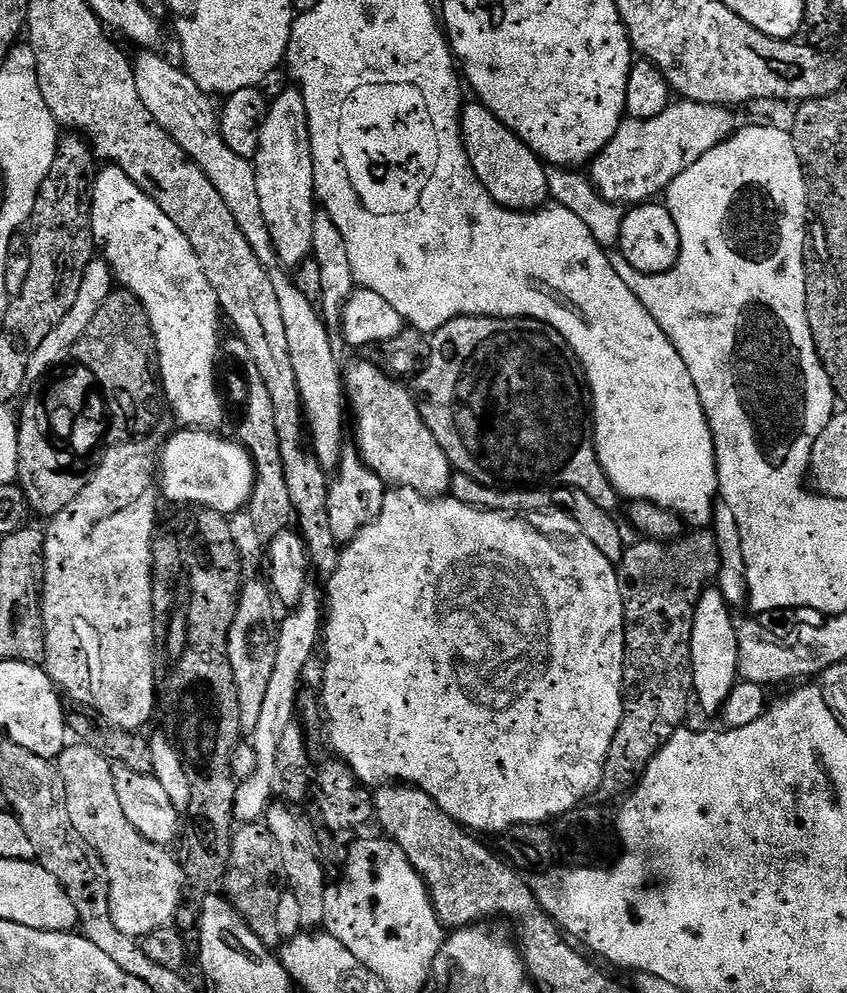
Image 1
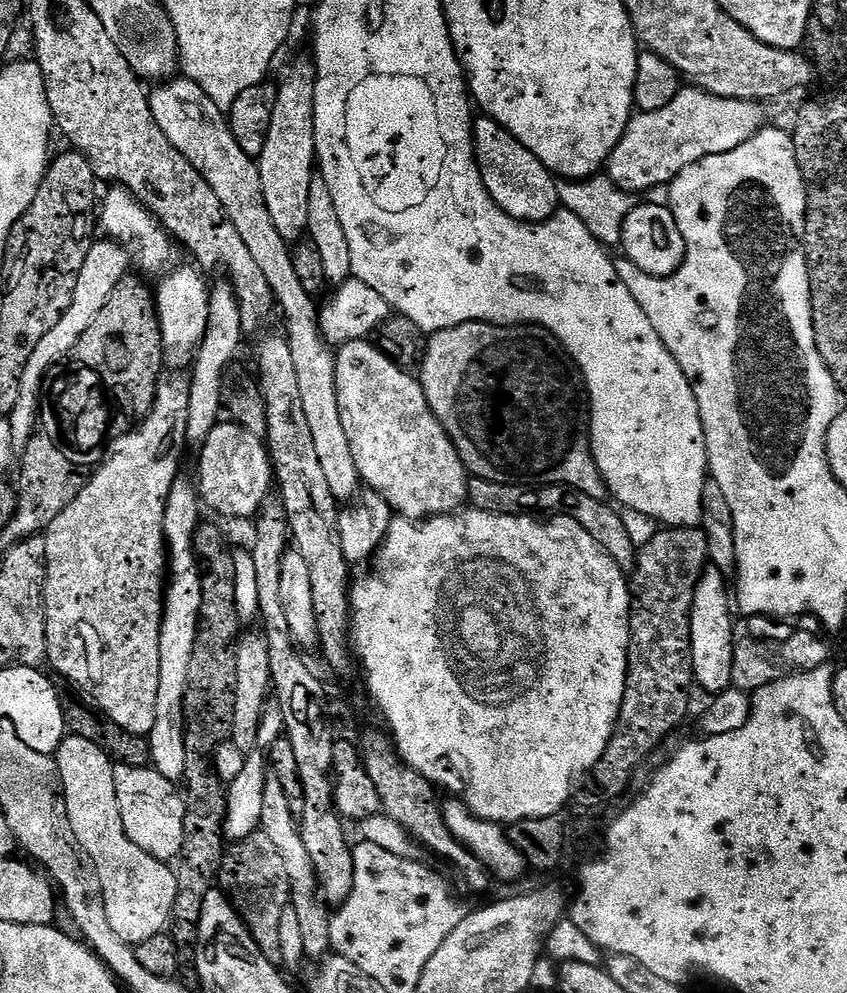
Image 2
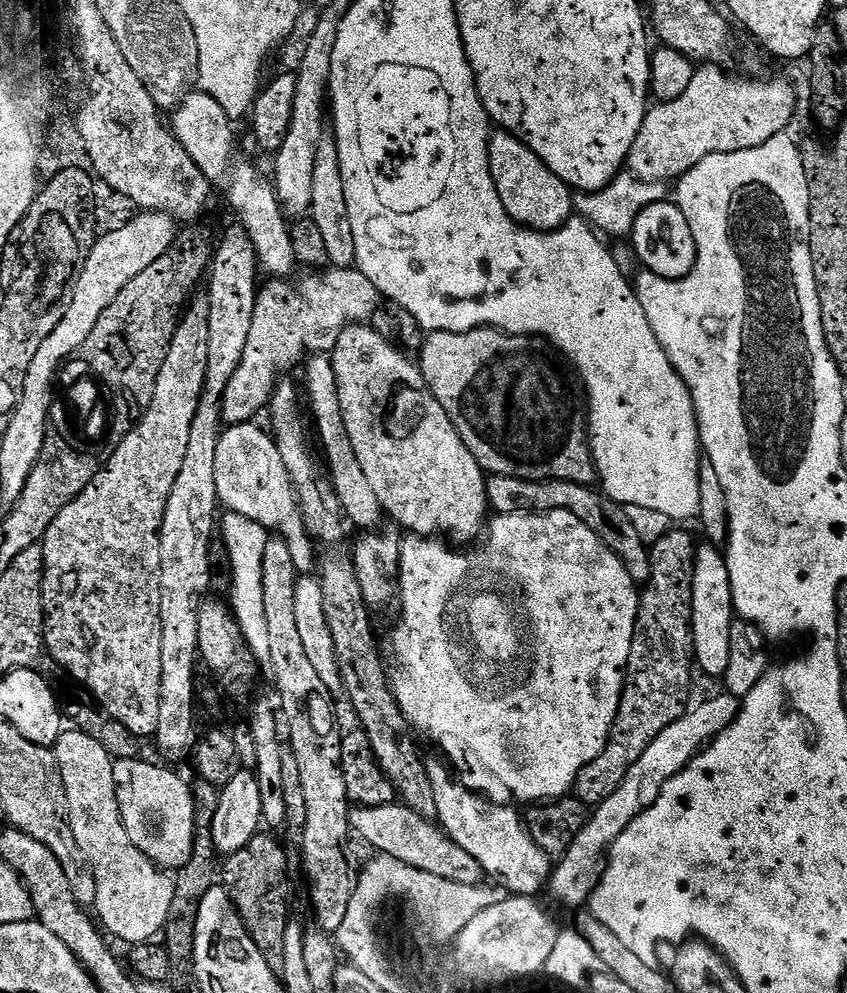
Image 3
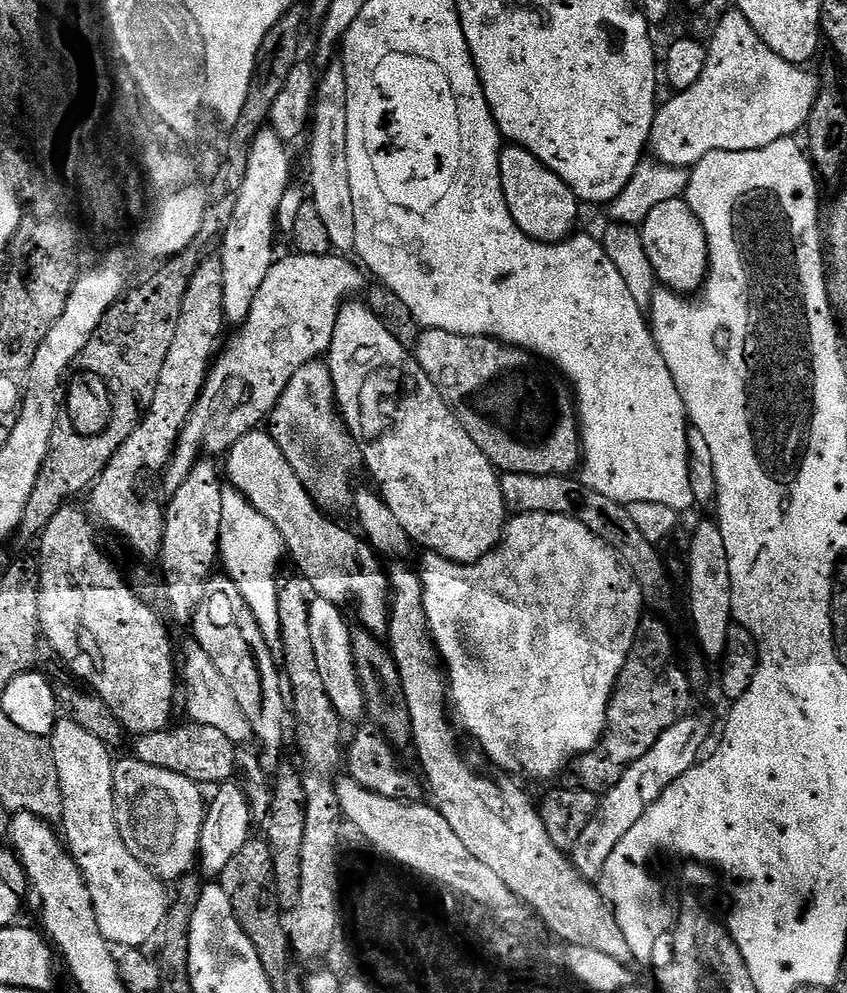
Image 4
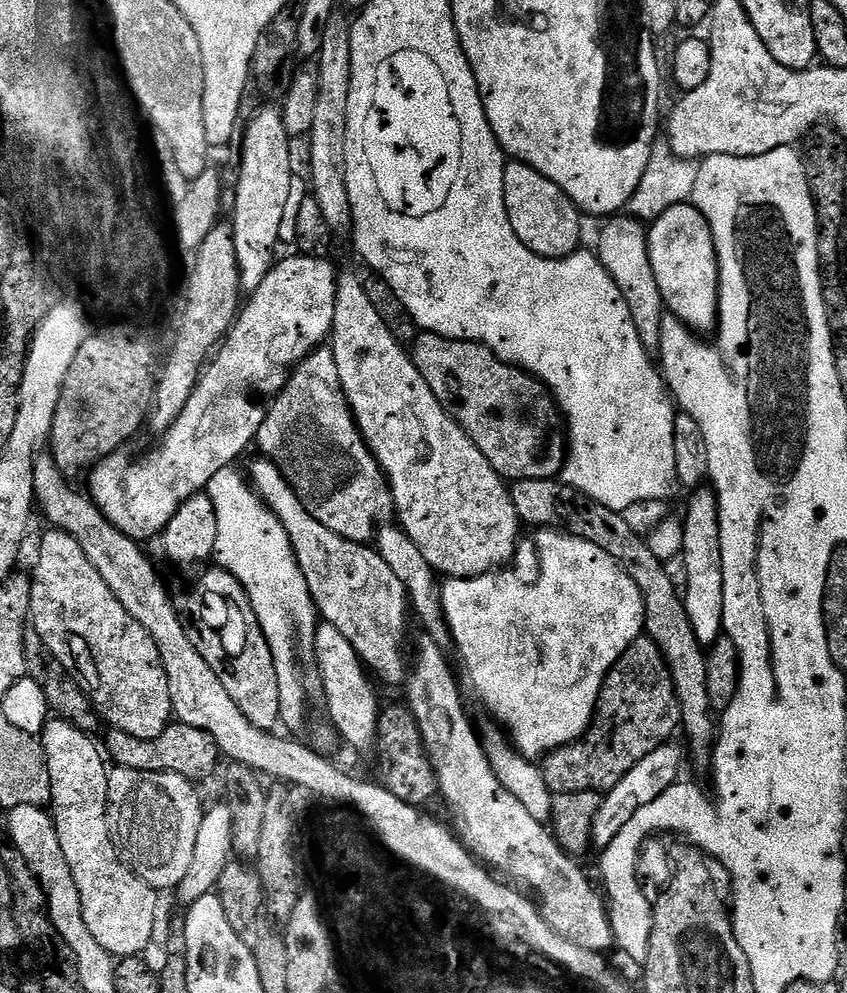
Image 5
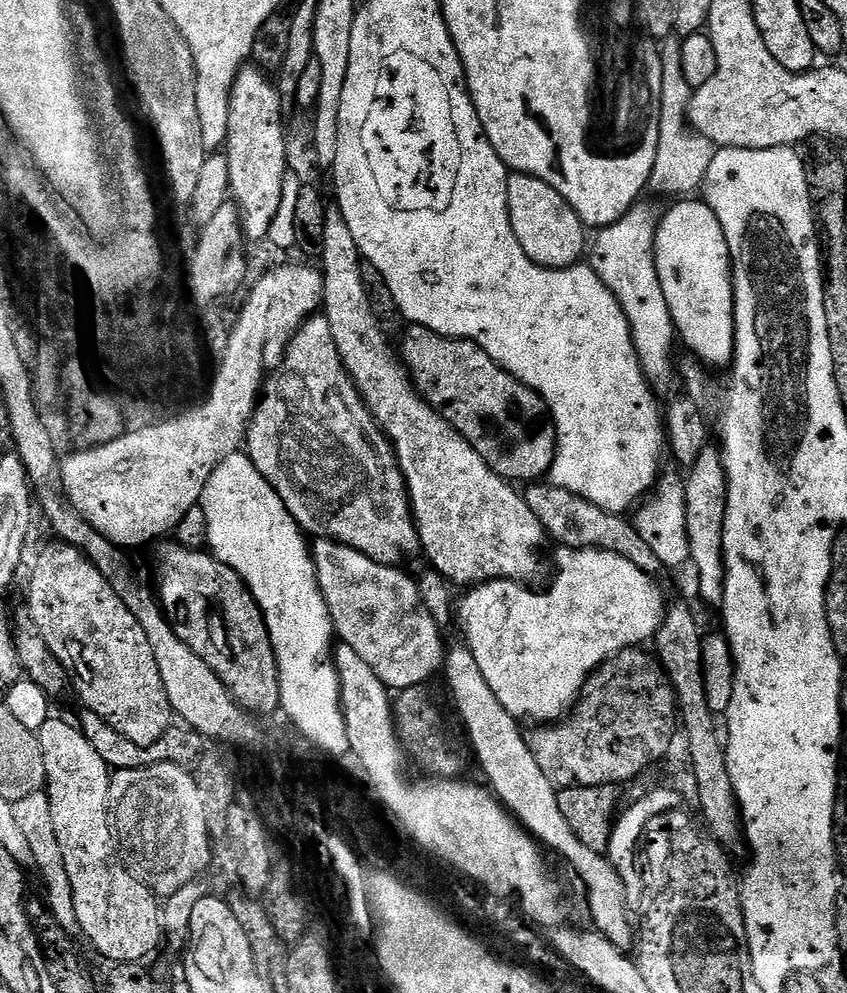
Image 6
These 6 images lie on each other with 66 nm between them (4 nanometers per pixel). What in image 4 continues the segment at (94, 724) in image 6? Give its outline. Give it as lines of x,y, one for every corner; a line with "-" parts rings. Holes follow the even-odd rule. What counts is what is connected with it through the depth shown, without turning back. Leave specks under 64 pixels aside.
186,723
185,728
169,726
163,732
151,732
145,736
137,735
135,759
146,762
146,766
158,766
174,774
182,774
201,786
227,784
237,775
237,744
226,738
215,727

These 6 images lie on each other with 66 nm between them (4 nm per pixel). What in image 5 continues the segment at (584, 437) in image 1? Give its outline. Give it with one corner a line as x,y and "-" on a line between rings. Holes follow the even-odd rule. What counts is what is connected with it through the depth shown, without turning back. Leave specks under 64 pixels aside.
421,331
410,355
422,378
429,383
430,390
451,412
452,417
464,425
468,437
487,451
488,460
505,481
551,480
563,473
566,440
561,433
565,431
566,424
552,393
548,391
548,385
536,379
531,372
499,360
486,345
474,340
451,340
439,336
437,332

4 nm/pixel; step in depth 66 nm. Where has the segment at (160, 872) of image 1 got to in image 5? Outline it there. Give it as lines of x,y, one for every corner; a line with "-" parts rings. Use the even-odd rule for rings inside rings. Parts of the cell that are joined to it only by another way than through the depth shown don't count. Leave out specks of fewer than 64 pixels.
52,718
44,727
42,741
52,783
50,815
56,821
62,850
70,862
70,870
74,874
74,882
78,886
78,894
82,898
82,912
86,918
86,926
90,926
91,933
98,938
100,945
107,952
112,953
113,957
138,956
145,951
143,948
151,942
152,935
156,932
156,896
158,896
158,892
157,889
150,887
142,877
136,875
118,851
108,807
110,768
106,763
105,753
101,751
98,744
98,749
96,749
96,744
92,740
95,739
89,733
75,728
68,720

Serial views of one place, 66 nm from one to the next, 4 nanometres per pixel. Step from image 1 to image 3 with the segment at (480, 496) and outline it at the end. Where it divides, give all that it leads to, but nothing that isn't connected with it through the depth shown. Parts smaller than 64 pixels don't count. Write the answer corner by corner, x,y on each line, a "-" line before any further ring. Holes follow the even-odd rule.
489,475
486,479
486,494
489,509
497,516
515,512
553,512
554,510
566,510
574,514
574,518
590,526
590,530
594,530
594,534
602,538
602,542
620,559
622,566
626,566
632,580
647,581
650,574
649,545
638,538
633,525
626,518
623,507
605,496
603,491
586,484
561,480
519,480
509,476

